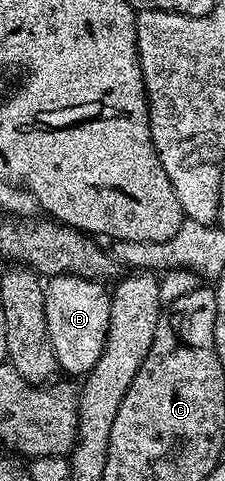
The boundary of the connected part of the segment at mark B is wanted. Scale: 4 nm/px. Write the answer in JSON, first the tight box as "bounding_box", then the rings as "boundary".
{"bounding_box":[43,275,111,376],"boundary":[[[52,275],[43,289],[49,341],[53,345],[53,353],[57,353],[60,368],[71,375],[86,376],[93,365],[97,365],[105,349],[111,297],[108,288],[101,284],[99,279],[86,279],[80,275]]]}

